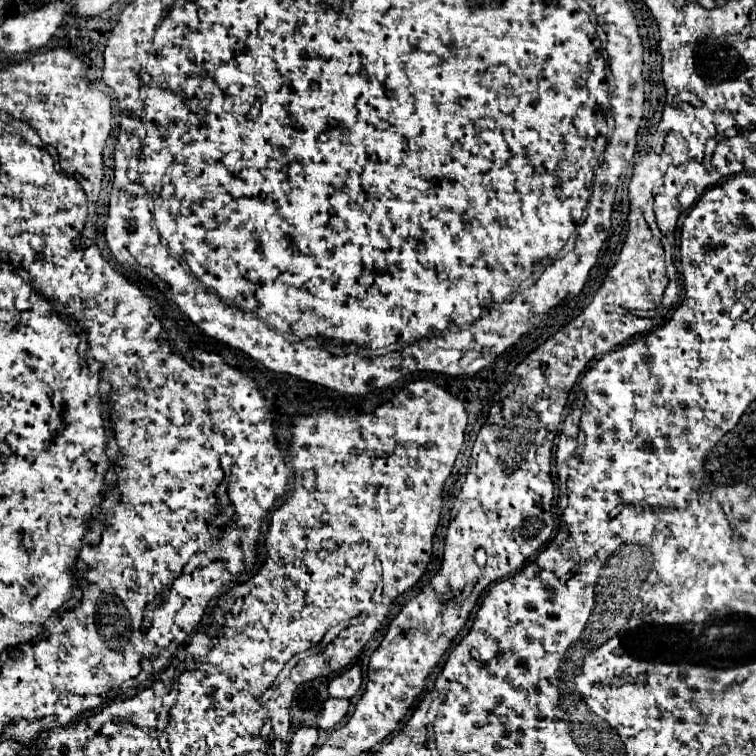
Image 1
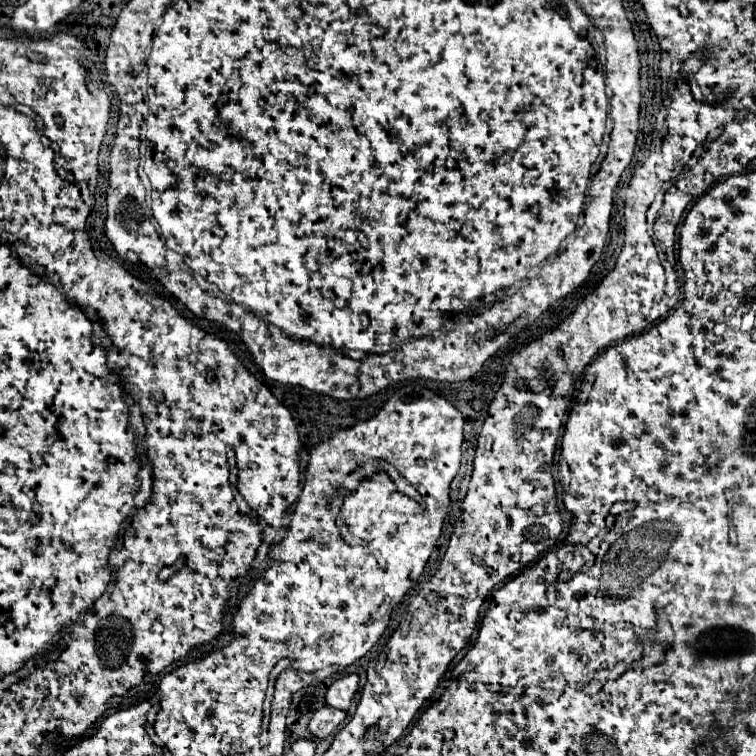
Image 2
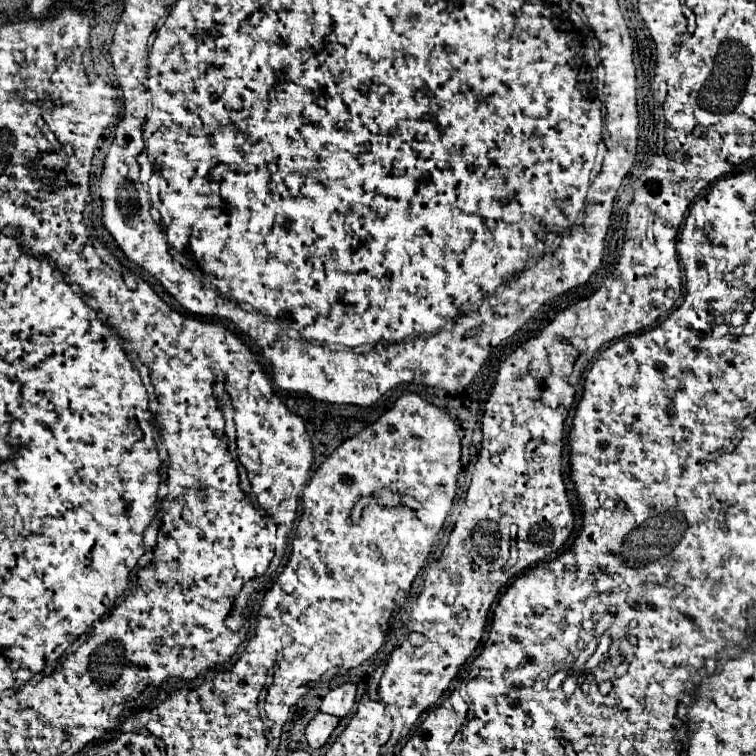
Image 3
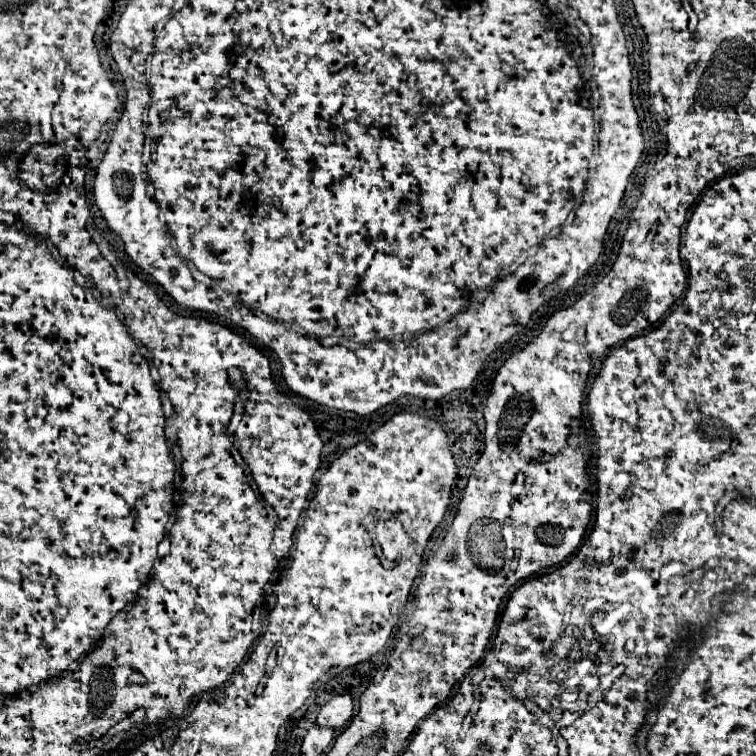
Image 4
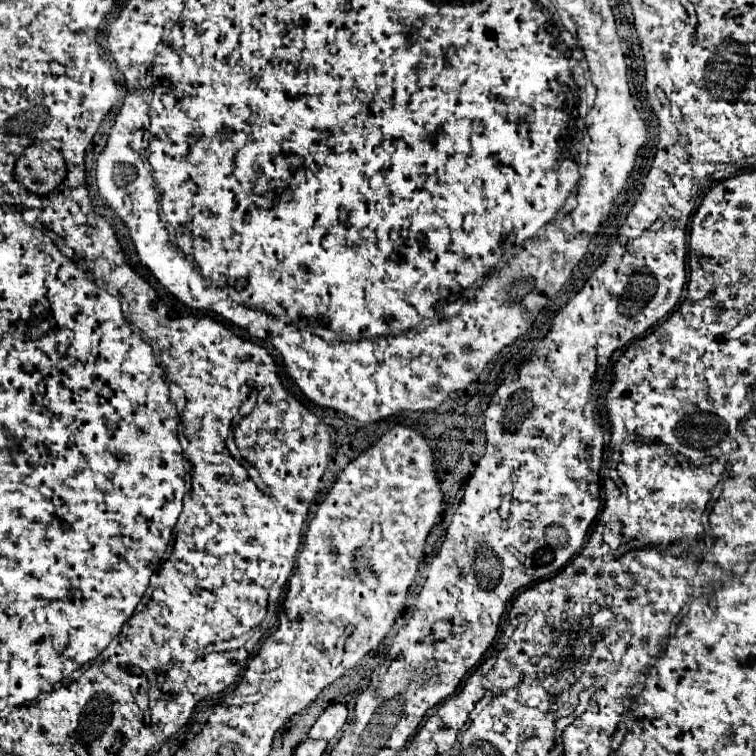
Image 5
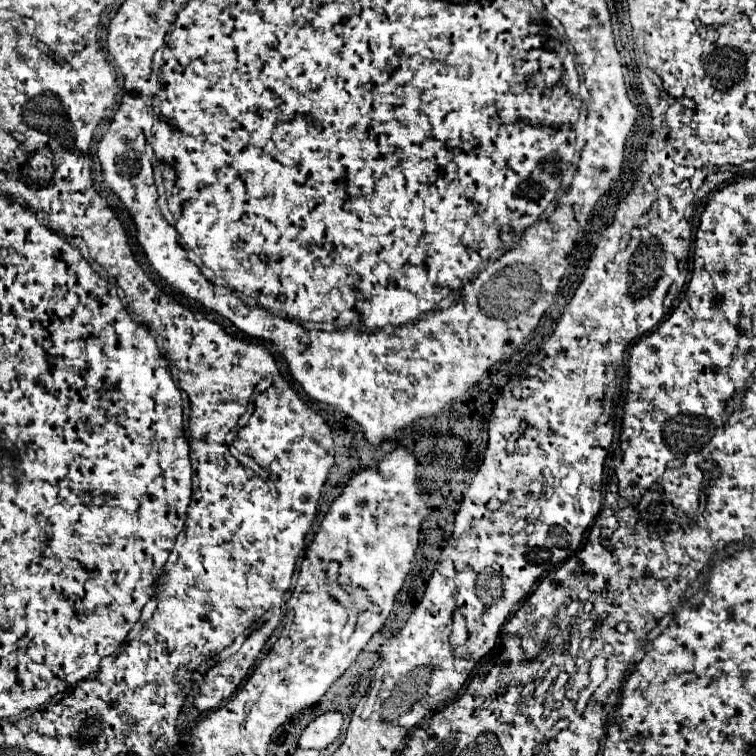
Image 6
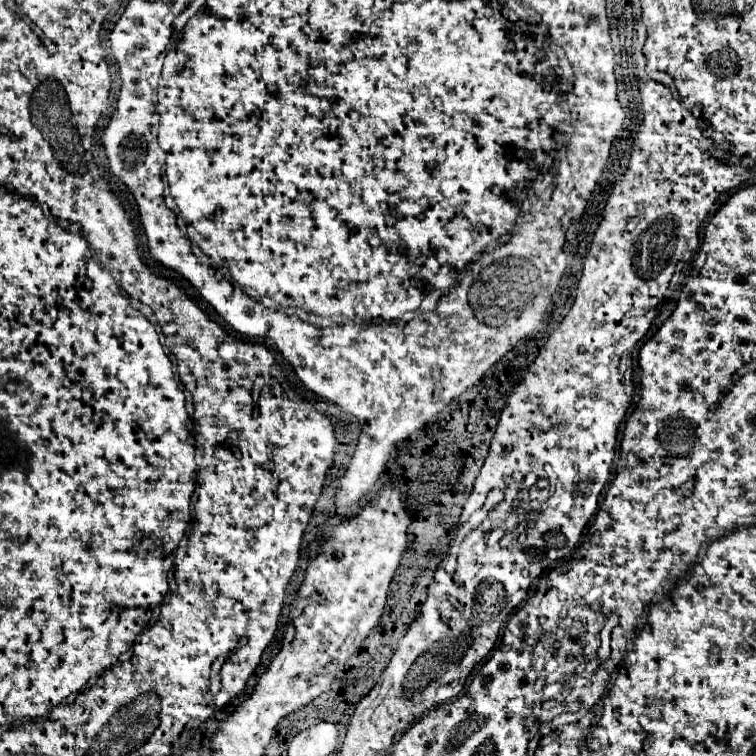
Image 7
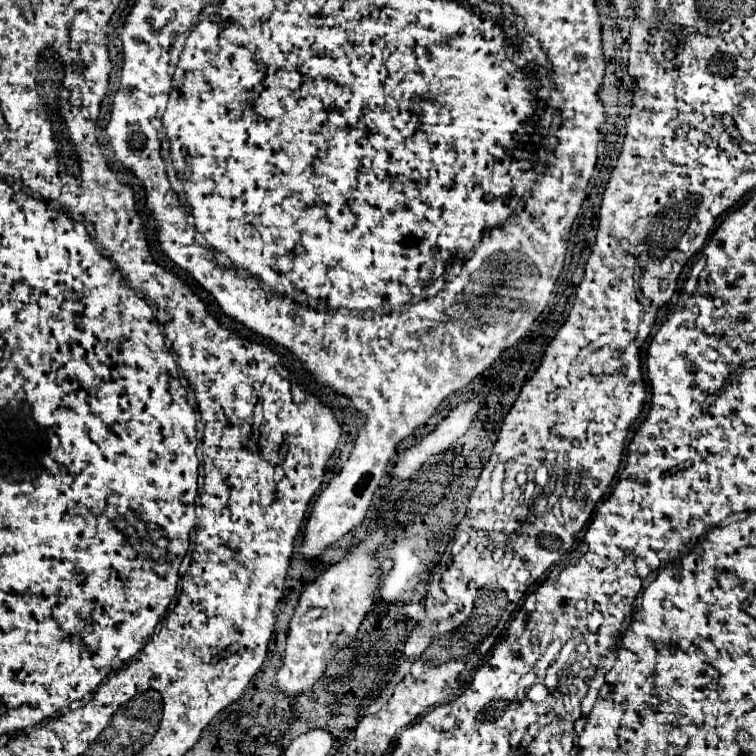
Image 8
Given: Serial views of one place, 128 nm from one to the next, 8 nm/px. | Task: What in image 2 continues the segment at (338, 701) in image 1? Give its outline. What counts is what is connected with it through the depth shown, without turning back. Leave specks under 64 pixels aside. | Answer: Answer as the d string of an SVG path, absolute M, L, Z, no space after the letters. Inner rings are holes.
M322 706L320 710L314 712L314 716L310 720L310 732L318 738L326 738L344 722L344 718L346 718L344 710Z

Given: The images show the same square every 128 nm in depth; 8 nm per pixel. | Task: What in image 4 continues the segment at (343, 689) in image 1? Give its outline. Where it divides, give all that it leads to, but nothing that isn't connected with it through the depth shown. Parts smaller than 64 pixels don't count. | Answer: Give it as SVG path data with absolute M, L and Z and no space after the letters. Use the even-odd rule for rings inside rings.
M338 694L338 696L330 698L330 700L322 706L322 710L320 710L316 722L318 722L320 726L340 728L340 726L348 724L352 716L354 716L354 700L352 700L352 696L350 696L350 694Z

